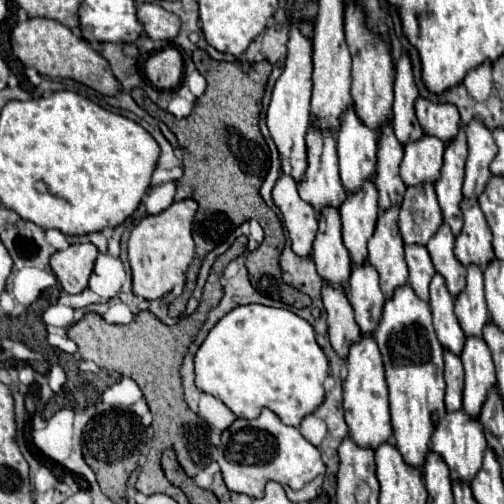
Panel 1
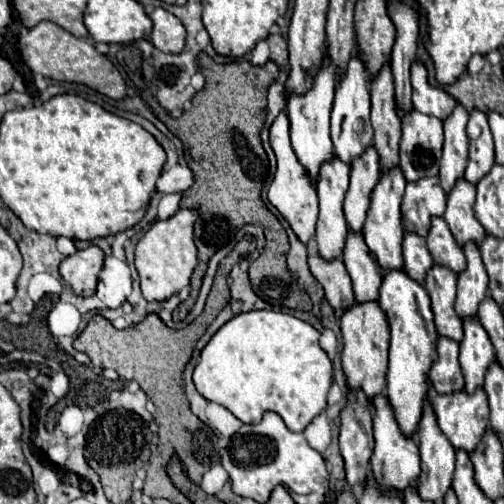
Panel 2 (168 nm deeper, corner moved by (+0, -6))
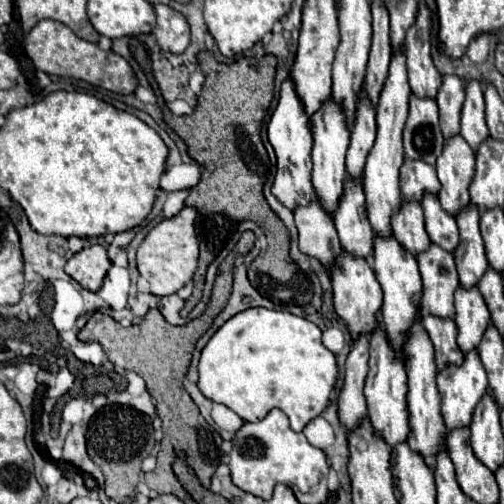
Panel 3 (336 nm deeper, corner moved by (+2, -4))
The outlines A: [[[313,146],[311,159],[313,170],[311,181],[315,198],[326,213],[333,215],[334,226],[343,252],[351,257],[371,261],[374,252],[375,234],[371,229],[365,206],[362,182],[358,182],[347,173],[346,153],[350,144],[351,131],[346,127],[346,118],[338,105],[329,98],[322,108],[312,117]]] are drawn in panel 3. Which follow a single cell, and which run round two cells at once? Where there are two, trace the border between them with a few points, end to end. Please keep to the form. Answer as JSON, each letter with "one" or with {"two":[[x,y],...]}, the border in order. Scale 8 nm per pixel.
{"A":{"two":[[349,176],[343,182],[343,192],[333,214]]}}

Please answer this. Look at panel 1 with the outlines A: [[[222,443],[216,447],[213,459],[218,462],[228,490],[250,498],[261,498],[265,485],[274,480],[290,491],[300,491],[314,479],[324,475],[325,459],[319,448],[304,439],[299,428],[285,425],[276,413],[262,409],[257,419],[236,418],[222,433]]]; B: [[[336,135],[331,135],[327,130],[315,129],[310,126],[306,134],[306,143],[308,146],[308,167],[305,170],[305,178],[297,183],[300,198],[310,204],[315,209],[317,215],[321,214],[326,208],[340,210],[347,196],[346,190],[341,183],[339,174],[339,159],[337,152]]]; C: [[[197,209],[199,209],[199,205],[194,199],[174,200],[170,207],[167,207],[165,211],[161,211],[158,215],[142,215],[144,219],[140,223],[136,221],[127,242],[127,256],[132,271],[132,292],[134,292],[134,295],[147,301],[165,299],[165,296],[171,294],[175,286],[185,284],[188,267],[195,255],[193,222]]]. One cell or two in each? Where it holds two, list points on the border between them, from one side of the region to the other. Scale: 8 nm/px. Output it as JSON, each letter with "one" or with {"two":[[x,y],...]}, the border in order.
{"A":"one","B":"one","C":"one"}

